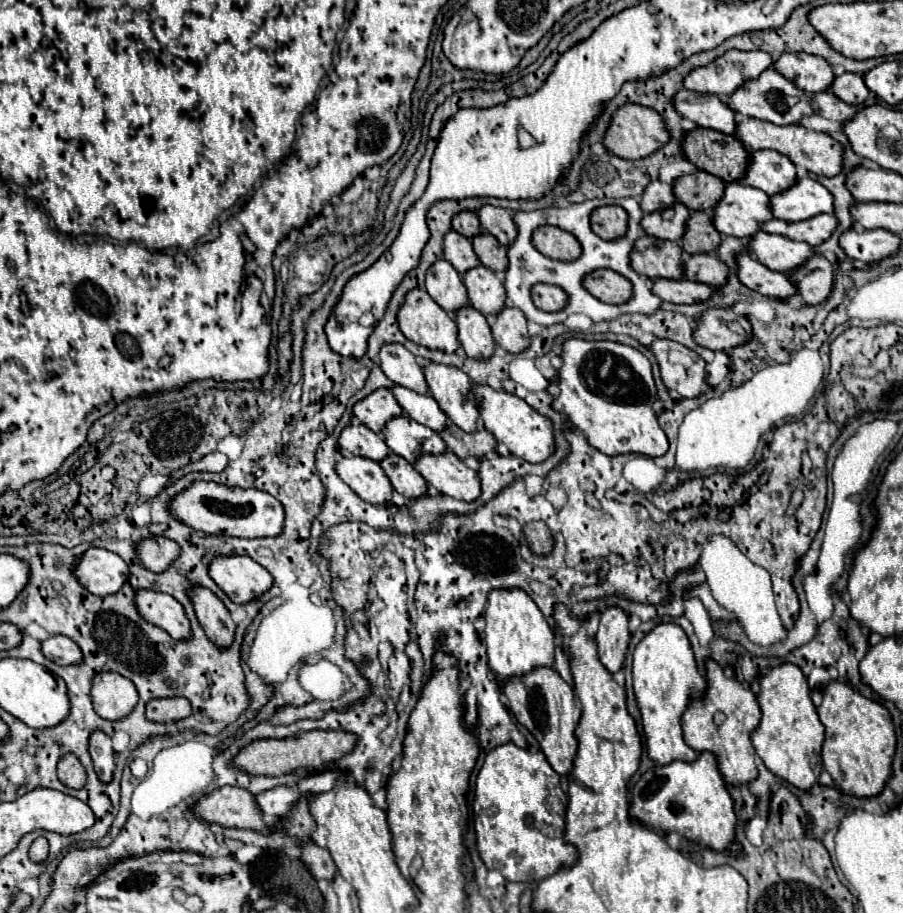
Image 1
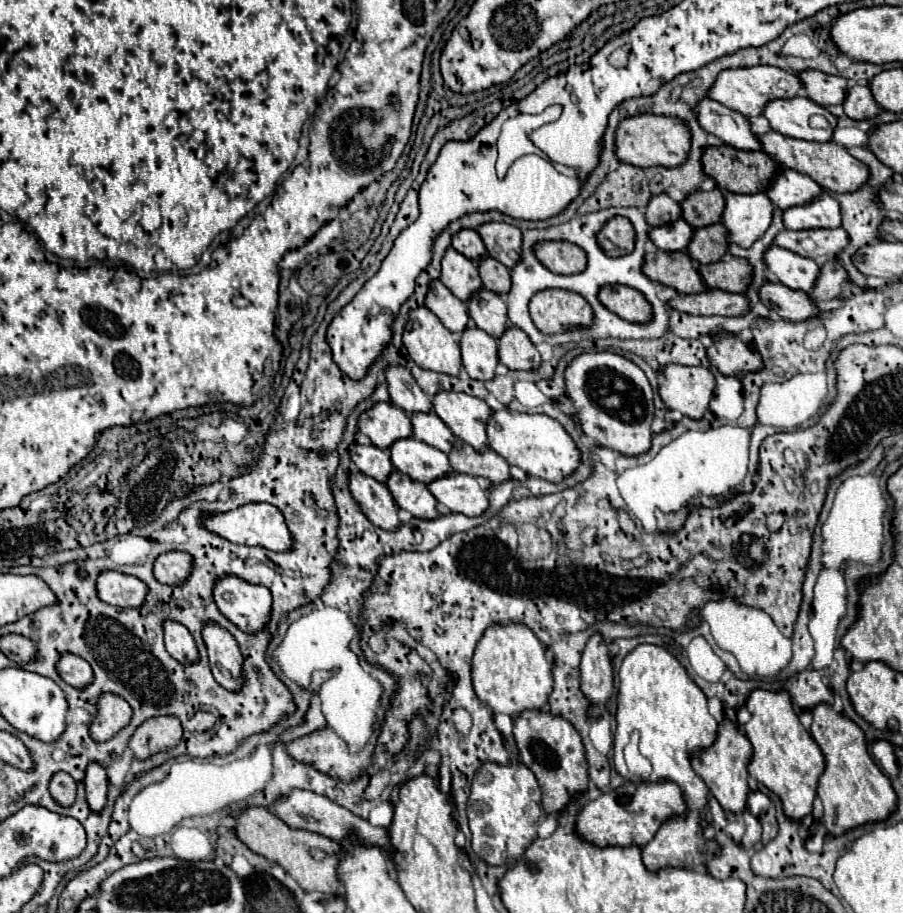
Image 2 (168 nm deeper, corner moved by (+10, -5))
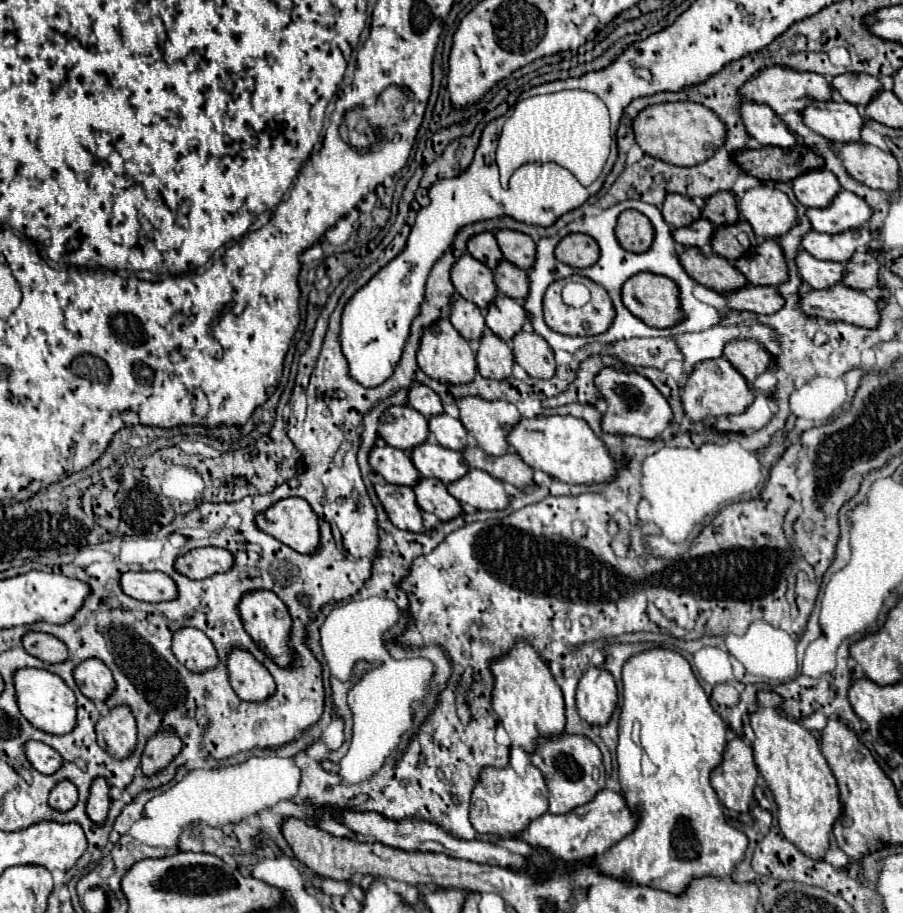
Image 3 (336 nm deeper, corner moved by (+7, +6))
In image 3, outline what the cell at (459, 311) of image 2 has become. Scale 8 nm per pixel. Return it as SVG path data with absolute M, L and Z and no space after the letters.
M455 297L451 301L451 325L467 339L481 339L487 325L485 325L485 313L473 305L471 301L465 301L463 297Z

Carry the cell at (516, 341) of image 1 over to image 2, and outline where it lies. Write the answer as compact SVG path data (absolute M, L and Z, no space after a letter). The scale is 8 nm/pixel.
M508 326L498 338L498 360L510 370L530 370L542 362L534 344L518 326Z

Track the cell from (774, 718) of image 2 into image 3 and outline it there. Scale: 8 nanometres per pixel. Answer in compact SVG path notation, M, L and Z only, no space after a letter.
M759 693L759 711L751 715L755 731L753 755L759 773L771 789L779 807L777 819L783 835L815 861L825 861L829 851L829 833L843 813L837 781L821 753L817 739L797 721L785 717L777 707L781 697L775 693Z

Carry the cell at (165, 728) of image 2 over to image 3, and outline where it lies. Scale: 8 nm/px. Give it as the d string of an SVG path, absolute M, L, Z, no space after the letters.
M159 731L155 733L145 751L143 751L143 759L141 759L141 771L143 775L151 777L157 775L159 771L163 771L177 755L181 753L181 739L169 731Z

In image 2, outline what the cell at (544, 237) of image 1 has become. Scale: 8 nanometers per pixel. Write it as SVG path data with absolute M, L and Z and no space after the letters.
M544 240L534 244L536 258L554 274L576 274L586 268L586 254L570 242Z

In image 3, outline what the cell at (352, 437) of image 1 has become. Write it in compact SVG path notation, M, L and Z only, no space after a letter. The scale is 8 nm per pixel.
M377 445L373 447L369 461L373 469L393 485L407 485L415 487L415 483L421 479L421 473L413 469L413 461L409 461L409 453L389 447L389 445Z

